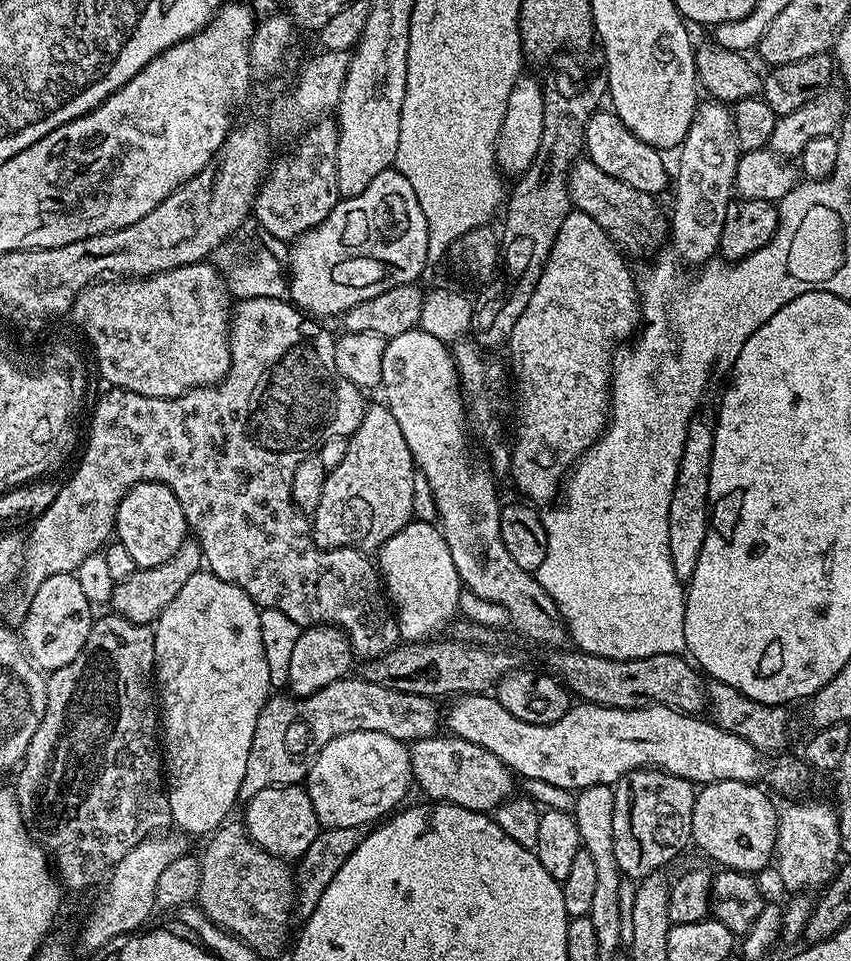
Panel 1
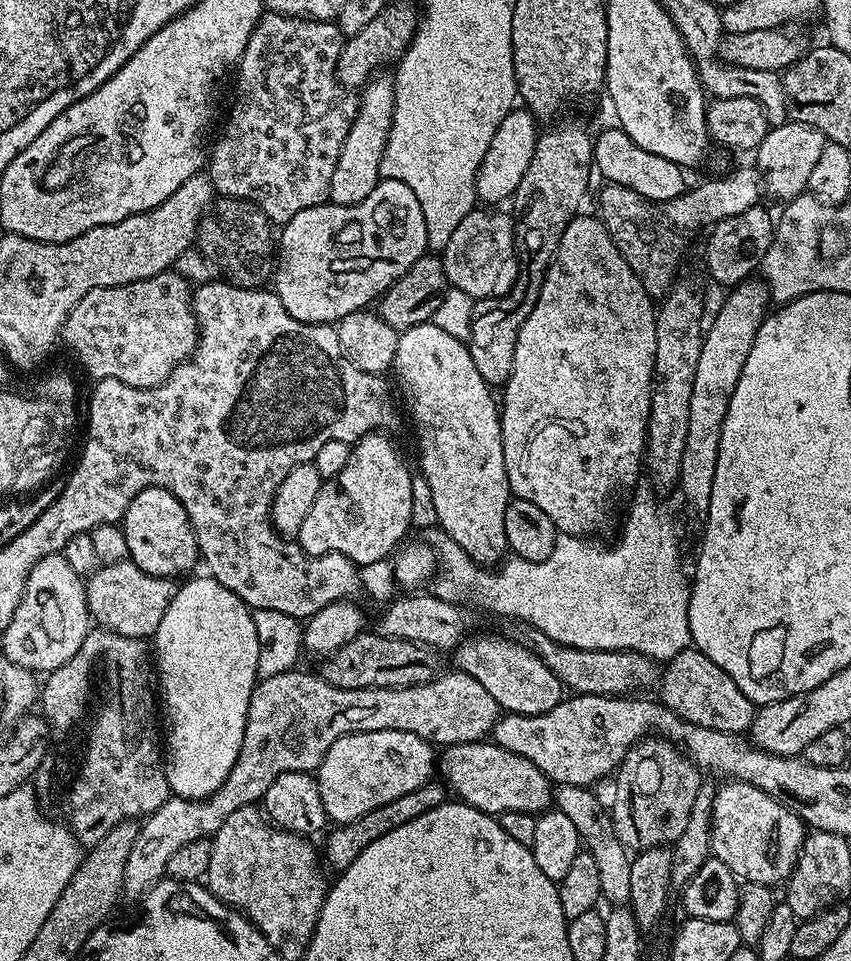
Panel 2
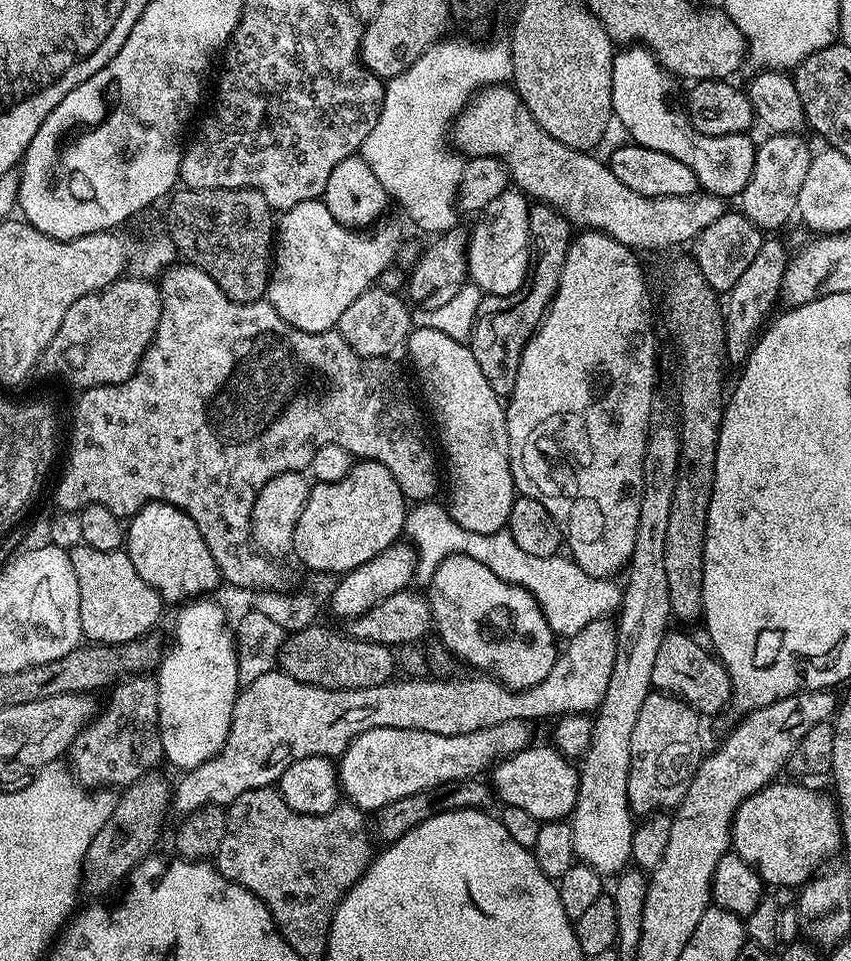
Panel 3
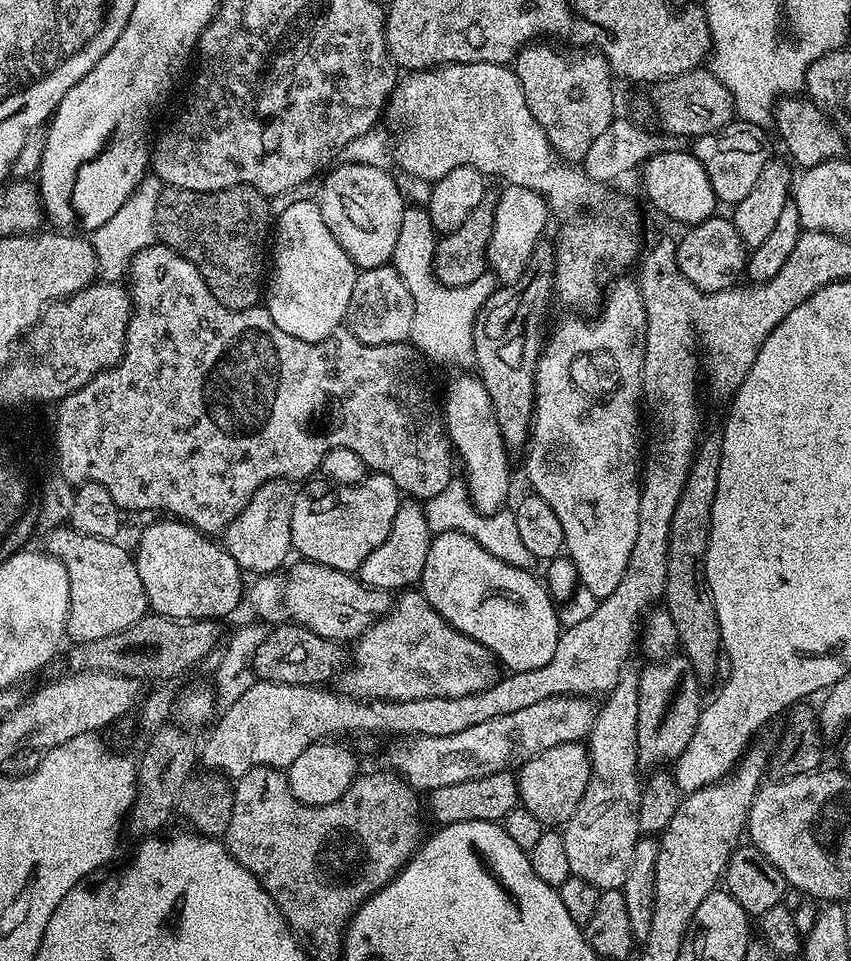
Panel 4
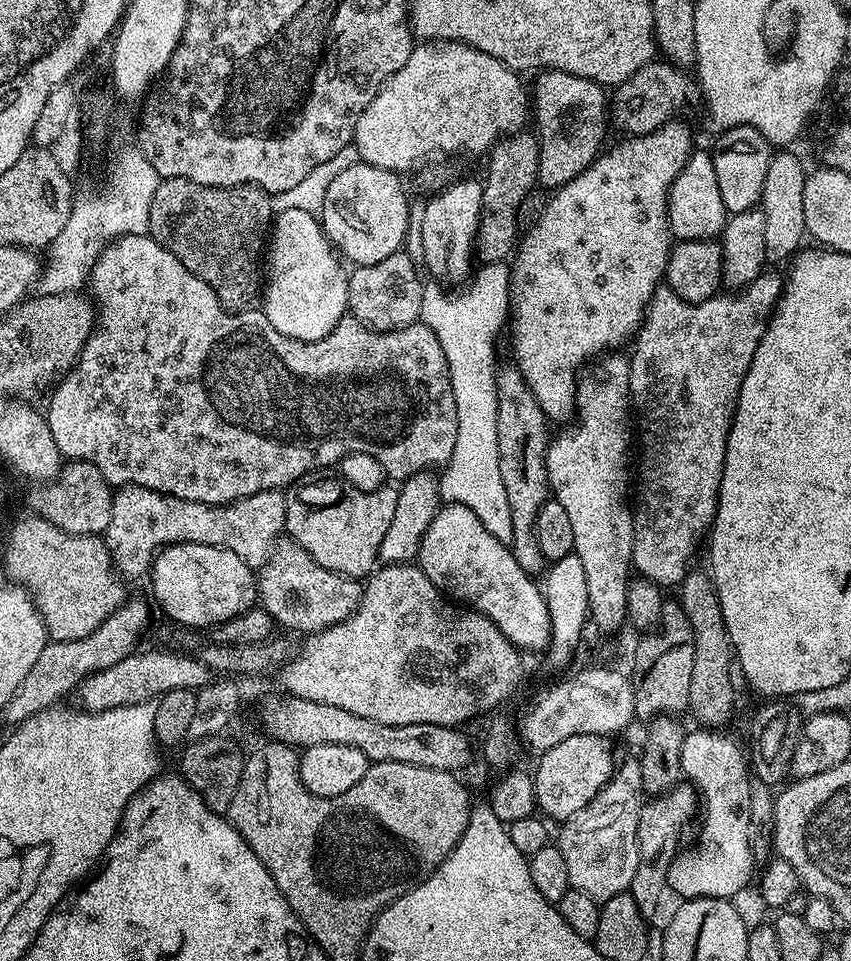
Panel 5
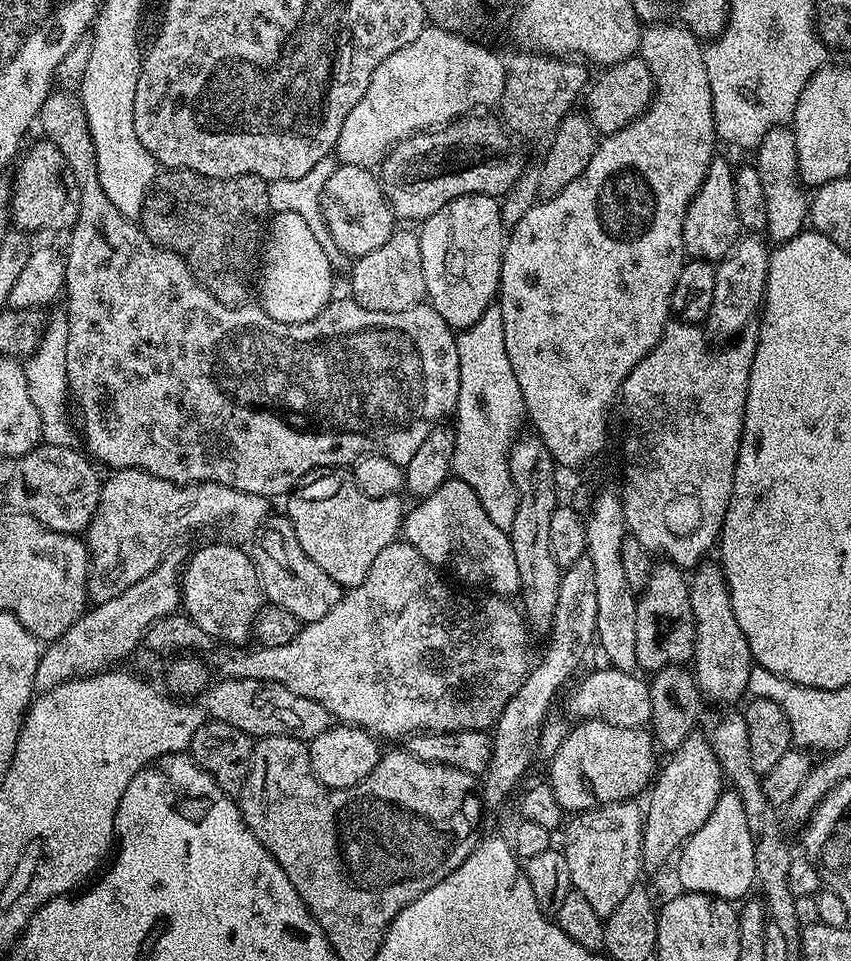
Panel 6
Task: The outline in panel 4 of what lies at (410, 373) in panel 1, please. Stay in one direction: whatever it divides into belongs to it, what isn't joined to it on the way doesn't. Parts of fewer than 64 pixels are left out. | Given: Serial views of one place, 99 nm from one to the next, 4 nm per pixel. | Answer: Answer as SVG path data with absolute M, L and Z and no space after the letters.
M468 372L457 373L446 392L442 404L448 436L451 438L457 457L464 462L464 481L468 486L471 502L484 515L501 511L510 492L510 472L506 455L508 449L501 436L493 404L486 388L477 375Z

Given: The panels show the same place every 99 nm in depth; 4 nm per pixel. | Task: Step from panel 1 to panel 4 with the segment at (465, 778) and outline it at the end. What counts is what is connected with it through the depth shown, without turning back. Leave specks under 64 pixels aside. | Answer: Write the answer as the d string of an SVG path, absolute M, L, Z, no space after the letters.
M583 743L550 746L534 758L521 764L516 785L520 791L520 804L546 826L563 826L568 823L576 808L582 803L582 794L590 782L592 763Z

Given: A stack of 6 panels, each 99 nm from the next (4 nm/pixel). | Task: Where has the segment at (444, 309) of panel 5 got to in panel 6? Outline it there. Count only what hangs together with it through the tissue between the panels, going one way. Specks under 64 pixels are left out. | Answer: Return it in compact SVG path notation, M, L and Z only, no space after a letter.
M499 307L487 308L482 318L474 322L474 326L463 329L456 337L456 345L460 363L460 389L454 413L456 449L452 459L452 471L455 479L466 482L466 486L470 486L474 494L478 494L482 510L490 514L490 522L507 530L512 527L516 509L516 491L508 469L508 451L512 449L513 440L521 435L520 423L525 423L526 413L522 390L518 390L518 378L514 378L510 358L506 358L506 334L502 334L502 314Z

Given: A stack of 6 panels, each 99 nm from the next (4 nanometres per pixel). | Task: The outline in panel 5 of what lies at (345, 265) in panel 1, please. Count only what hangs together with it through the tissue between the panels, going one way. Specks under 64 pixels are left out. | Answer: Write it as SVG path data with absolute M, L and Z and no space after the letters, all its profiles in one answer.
M292 208L275 217L266 248L266 283L262 288L264 316L286 338L321 340L348 312L348 277L345 265L315 216Z

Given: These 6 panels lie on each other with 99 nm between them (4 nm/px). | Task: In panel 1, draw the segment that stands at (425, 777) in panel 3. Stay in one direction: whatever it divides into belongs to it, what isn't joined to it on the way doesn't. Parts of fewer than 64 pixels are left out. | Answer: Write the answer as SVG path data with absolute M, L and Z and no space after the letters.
M354 730L326 742L309 764L306 777L310 802L314 802L314 814L318 814L321 825L364 828L399 809L408 787L414 784L409 753L405 741L374 730Z

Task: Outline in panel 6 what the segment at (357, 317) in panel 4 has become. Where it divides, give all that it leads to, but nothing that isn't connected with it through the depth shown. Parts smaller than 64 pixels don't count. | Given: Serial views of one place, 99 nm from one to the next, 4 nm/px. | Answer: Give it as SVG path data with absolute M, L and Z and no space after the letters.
M393 231L392 236L378 246L378 250L370 250L370 254L355 257L352 268L352 292L351 299L358 301L366 310L378 310L379 312L401 312L410 310L414 306L425 303L426 277L422 275L422 246L419 235L415 231Z

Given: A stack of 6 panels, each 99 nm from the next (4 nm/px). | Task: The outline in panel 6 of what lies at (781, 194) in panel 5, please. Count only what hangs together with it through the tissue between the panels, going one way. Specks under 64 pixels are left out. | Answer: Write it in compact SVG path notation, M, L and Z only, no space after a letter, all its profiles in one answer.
M791 127L771 128L762 138L762 142L756 145L754 155L756 155L754 166L758 170L760 179L759 195L766 202L766 222L768 223L766 236L773 245L779 246L805 231L810 203L800 183L798 146Z

